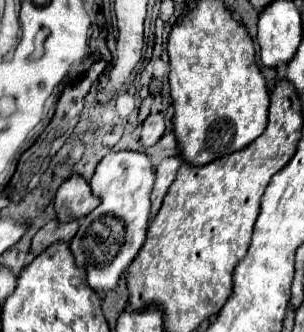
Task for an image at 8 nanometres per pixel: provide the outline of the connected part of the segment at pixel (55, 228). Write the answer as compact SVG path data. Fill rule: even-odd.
M71 220L67 224L63 222L47 222L35 236L31 242L31 252L37 256L41 254L49 244L53 242L69 242L79 230L79 220ZM35 246L35 248L33 248Z

